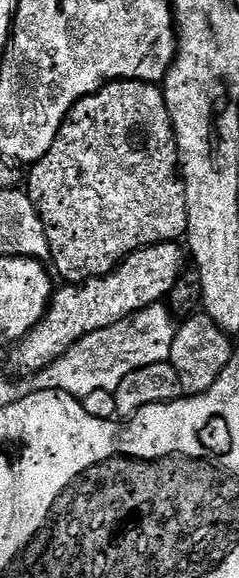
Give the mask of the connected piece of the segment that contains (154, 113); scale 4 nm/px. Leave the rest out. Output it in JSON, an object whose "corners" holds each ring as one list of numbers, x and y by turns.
{"corners":[[121,79,114,83,107,83,99,91,92,95,86,95,72,105,67,118,64,119,49,153,41,157,41,161,30,168,31,176,27,179,25,190,35,206,35,212,39,214,43,222,43,228,49,241,50,262,55,262,59,275,71,285,86,283,108,273,122,261,127,255,140,251,142,247,151,247,155,243,174,243,182,240,187,233,187,202,185,201,185,189,183,188,183,176,179,170,179,150,175,144,175,134,171,128,169,109,165,105,165,97,162,90,154,83,142,83,140,79]]}

